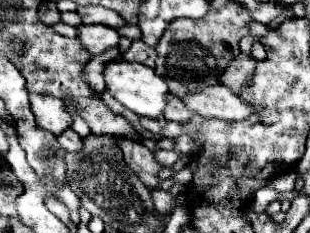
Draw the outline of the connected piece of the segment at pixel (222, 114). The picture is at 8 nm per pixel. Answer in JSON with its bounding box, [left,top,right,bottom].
[181,85,257,121]

